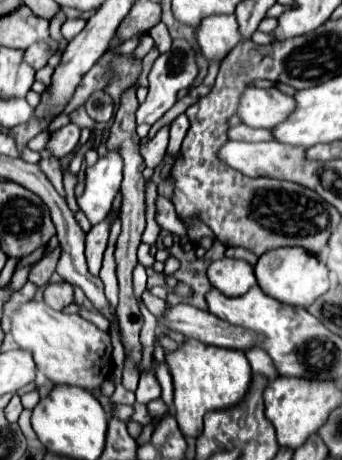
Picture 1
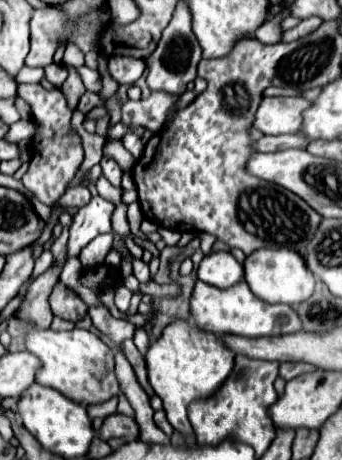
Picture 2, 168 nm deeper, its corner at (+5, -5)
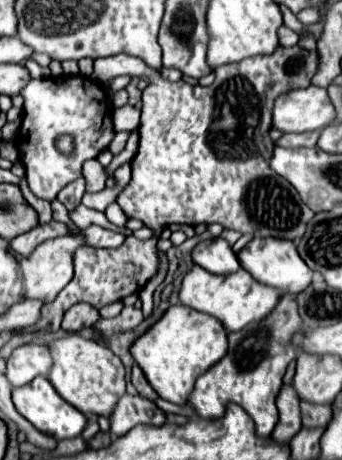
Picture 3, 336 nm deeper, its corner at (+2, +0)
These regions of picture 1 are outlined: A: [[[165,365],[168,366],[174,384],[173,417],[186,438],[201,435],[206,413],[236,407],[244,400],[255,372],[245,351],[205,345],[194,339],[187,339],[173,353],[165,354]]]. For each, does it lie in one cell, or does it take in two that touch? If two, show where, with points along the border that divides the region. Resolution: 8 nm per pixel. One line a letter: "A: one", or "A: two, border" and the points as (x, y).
A: one

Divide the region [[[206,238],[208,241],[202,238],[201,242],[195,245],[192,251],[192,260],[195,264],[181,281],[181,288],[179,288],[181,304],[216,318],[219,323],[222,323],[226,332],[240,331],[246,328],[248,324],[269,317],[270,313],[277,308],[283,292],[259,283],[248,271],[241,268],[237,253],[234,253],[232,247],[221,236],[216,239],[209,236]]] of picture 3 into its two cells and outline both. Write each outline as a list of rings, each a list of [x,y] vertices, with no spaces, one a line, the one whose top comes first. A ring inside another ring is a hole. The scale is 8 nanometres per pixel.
[[[221,236],[216,239],[206,238],[208,241],[202,238],[192,251],[194,263],[214,275],[237,273],[241,266],[232,247]]]
[[[196,264],[183,276],[181,288],[179,288],[179,299],[182,305],[188,306],[201,313],[206,313],[222,323],[226,332],[237,332],[246,325],[262,321],[269,317],[270,313],[277,308],[283,292],[259,283],[248,273],[240,268],[237,273],[230,275],[214,275]]]

